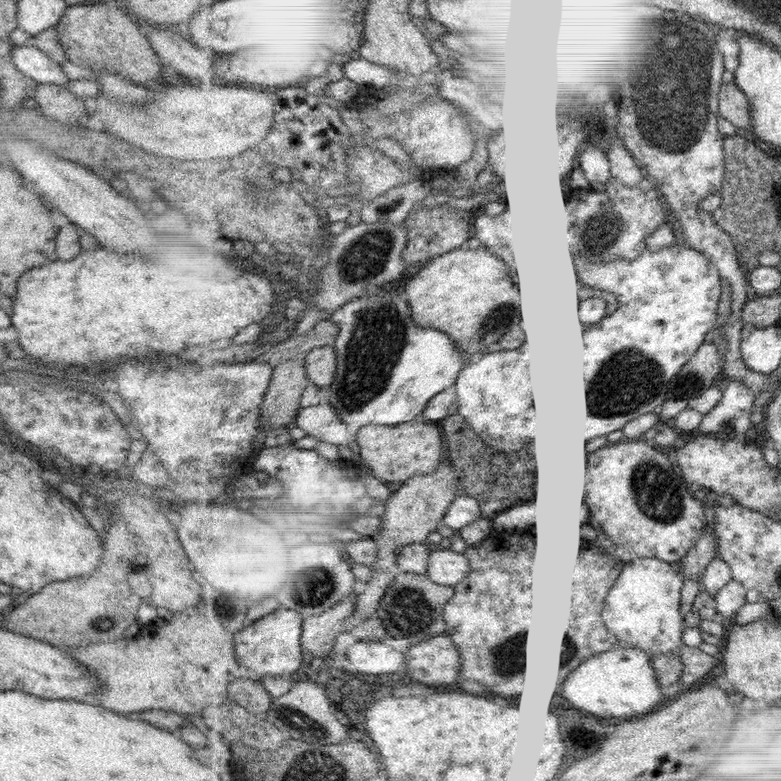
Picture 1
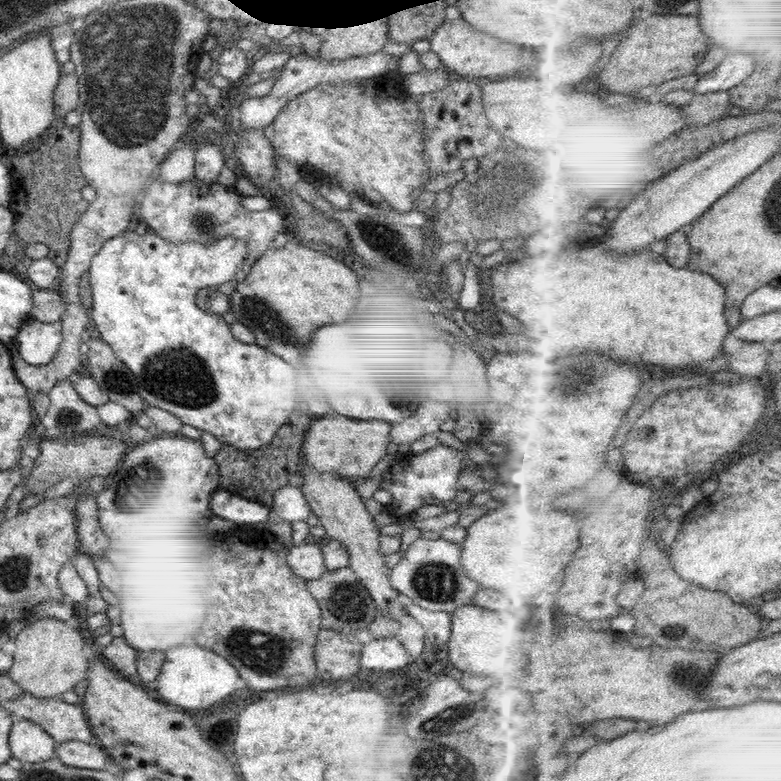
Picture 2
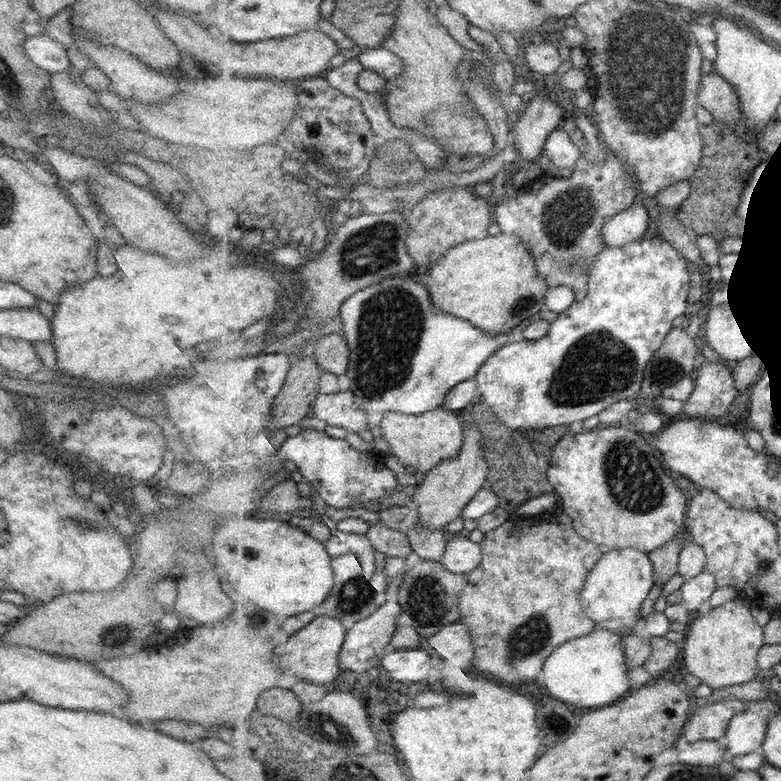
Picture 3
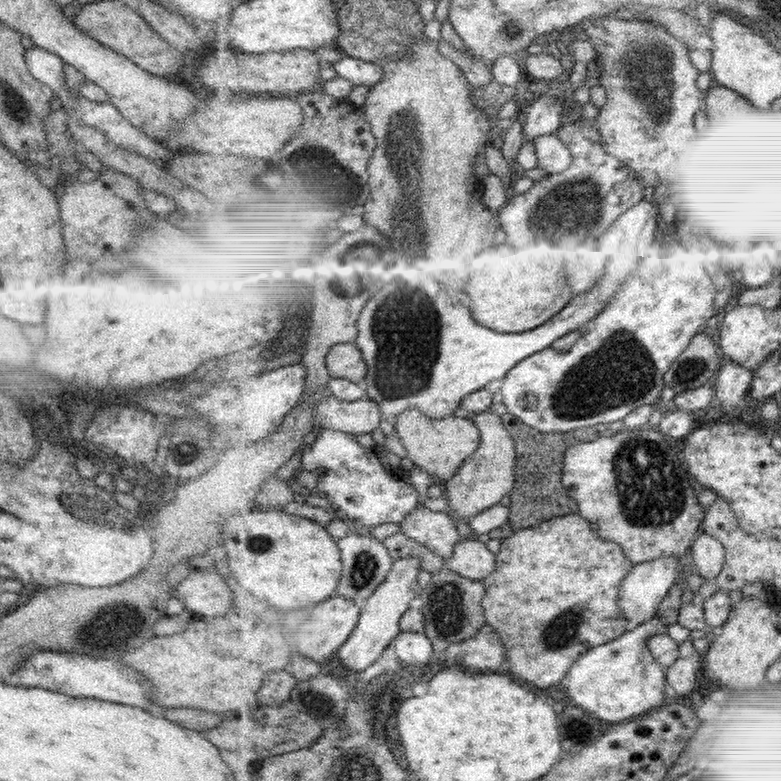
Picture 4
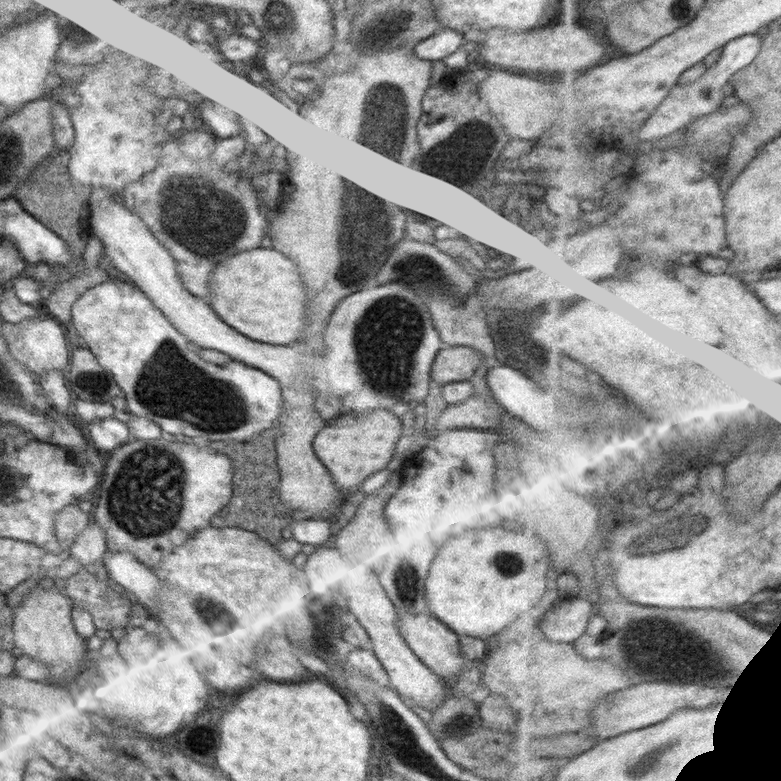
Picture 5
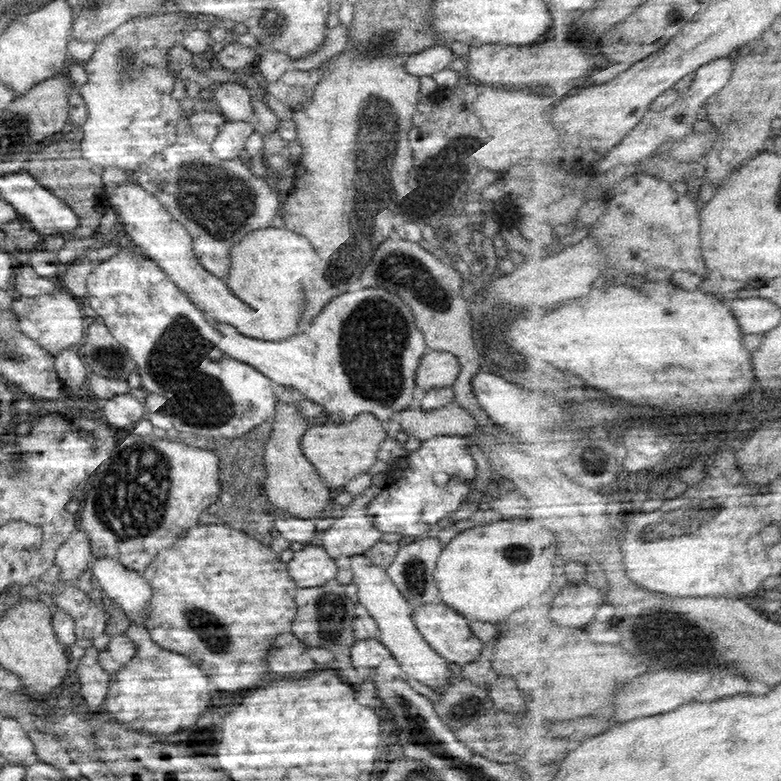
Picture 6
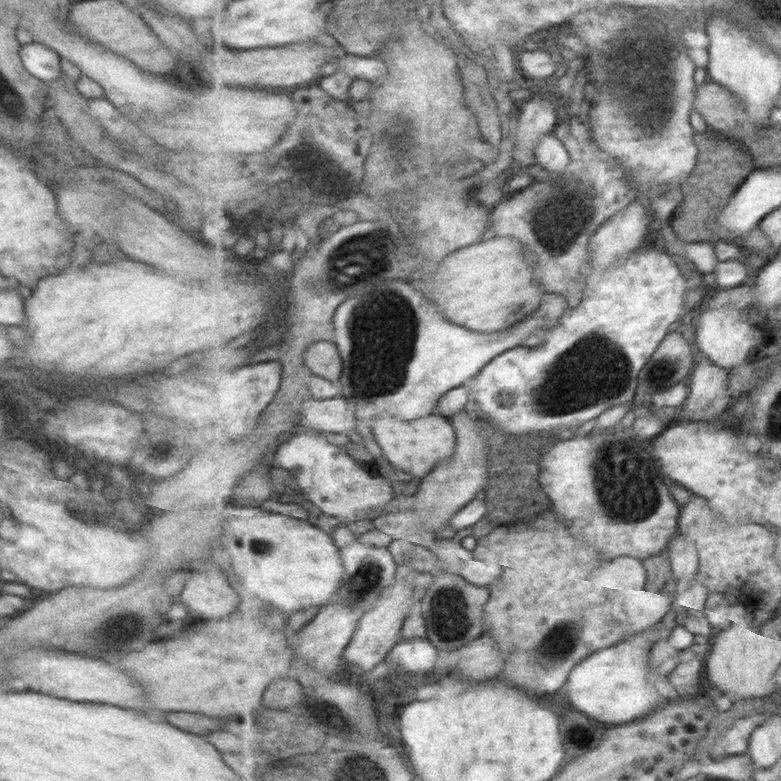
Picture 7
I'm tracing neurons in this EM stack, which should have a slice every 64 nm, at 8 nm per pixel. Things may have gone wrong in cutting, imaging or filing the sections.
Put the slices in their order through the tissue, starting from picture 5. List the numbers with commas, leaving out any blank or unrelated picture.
5, 6, 4, 7, 3, 1, 2

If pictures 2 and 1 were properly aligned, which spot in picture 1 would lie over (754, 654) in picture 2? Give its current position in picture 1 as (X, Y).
(20, 646)

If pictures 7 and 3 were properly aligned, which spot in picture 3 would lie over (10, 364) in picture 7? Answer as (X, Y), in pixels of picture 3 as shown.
(32, 378)

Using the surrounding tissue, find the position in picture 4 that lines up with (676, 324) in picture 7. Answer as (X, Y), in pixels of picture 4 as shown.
(701, 327)

